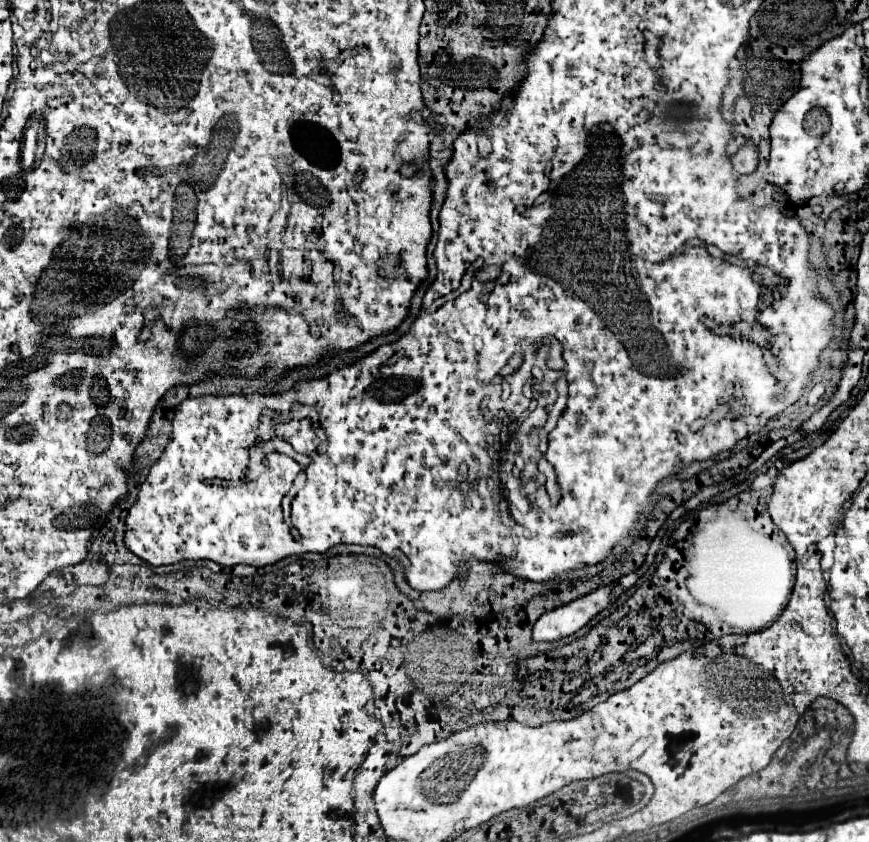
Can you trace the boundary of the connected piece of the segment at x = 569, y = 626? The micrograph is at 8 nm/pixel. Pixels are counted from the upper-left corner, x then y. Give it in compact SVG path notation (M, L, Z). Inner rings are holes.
M642 566L640 570L636 570L636 572L630 572L630 574L622 576L616 584L602 586L602 588L590 592L588 596L582 596L582 598L578 598L578 600L574 600L574 602L570 602L570 604L564 604L564 606L560 606L560 608L556 608L556 610L540 616L540 620L534 624L534 630L532 630L532 642L558 642L558 640L562 640L562 638L566 638L566 636L576 634L576 632L582 630L598 612L602 612L610 602L614 602L622 592L626 592L628 588L632 588L642 574L644 574L644 566Z

